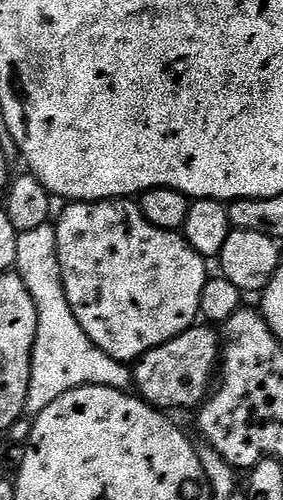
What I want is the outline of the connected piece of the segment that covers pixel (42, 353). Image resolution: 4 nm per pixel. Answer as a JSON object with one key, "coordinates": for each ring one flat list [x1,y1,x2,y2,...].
{"coordinates":[[47,223,37,229,21,232,18,236,16,273,23,277,23,283,34,301,38,313,38,329,32,350,31,379,27,389,25,412,32,417,40,415,42,409,58,397,78,387,114,388,129,390,132,373,127,364,107,357,98,349,74,317,65,289,61,283,61,265,57,257,57,233,53,224]]}

